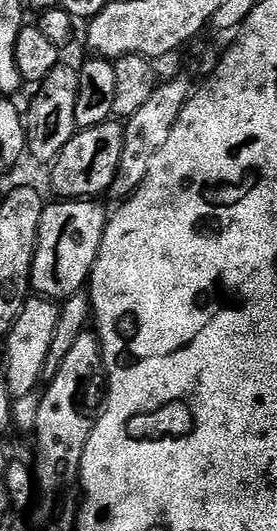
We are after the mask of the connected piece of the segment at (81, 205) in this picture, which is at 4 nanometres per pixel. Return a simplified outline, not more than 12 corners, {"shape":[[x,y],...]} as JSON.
{"shape":[[44,206],[32,289],[60,303],[89,284],[106,213]]}

